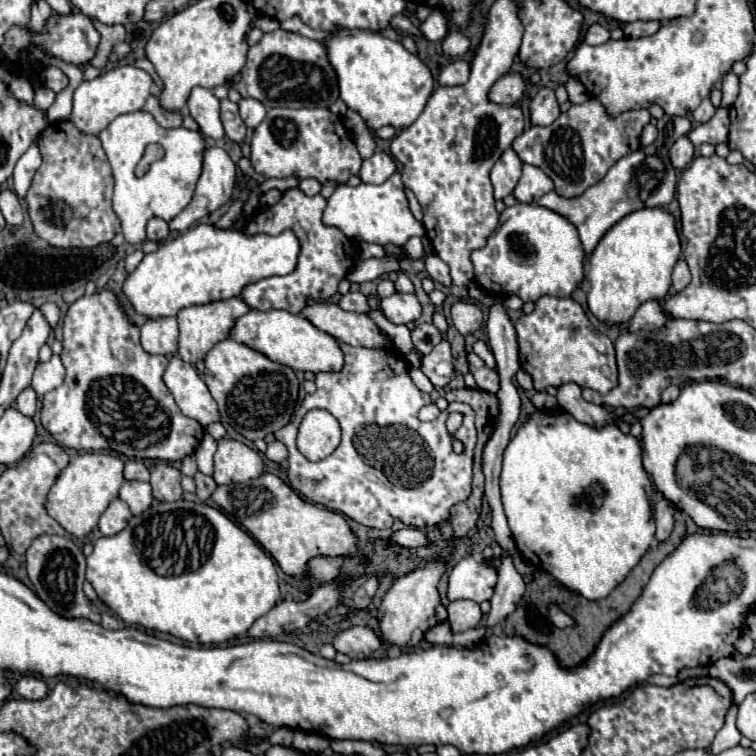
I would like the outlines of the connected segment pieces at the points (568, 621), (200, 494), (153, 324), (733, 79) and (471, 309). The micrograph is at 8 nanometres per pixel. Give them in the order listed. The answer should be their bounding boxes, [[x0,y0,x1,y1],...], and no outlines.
[[548,606,574,628],[194,472,216,502],[140,318,178,354],[722,72,738,108],[452,300,484,334]]

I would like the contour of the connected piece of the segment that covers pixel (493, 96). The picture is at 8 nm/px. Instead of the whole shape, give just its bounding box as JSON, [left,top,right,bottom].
[488,72,526,104]

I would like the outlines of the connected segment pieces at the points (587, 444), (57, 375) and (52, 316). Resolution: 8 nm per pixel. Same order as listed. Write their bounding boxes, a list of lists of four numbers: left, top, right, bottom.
[[500,410,654,600],[34,356,64,400],[40,302,62,329]]

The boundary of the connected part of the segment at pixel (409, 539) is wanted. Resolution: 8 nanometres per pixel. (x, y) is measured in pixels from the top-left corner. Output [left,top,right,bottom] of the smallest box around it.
[389,528,433,548]

